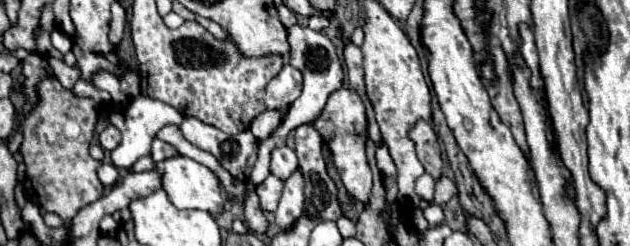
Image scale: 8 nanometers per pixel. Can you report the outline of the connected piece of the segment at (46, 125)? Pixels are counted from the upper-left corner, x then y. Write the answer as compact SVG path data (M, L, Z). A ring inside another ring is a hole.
M51 77L41 81L39 95L39 105L33 107L31 115L23 123L21 153L27 165L23 187L31 203L45 207L49 213L57 213L65 227L71 227L71 219L77 215L77 211L103 195L103 183L97 177L101 161L95 161L89 155L89 143L97 123L97 105L89 97L77 97L71 89L61 87L61 83ZM67 121L75 121L81 127L79 137L65 137L63 127Z

